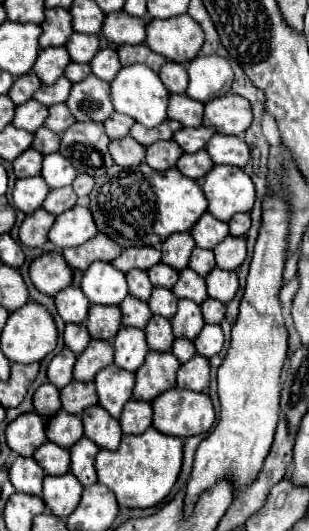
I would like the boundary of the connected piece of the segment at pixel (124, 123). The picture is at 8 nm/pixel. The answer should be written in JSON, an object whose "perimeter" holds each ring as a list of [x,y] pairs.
{"perimeter":[[[114,112],[110,118],[104,120],[104,128],[106,128],[106,134],[110,140],[116,140],[116,138],[124,138],[130,128],[132,128],[134,120],[130,116],[124,116],[124,114],[118,114]]]}

